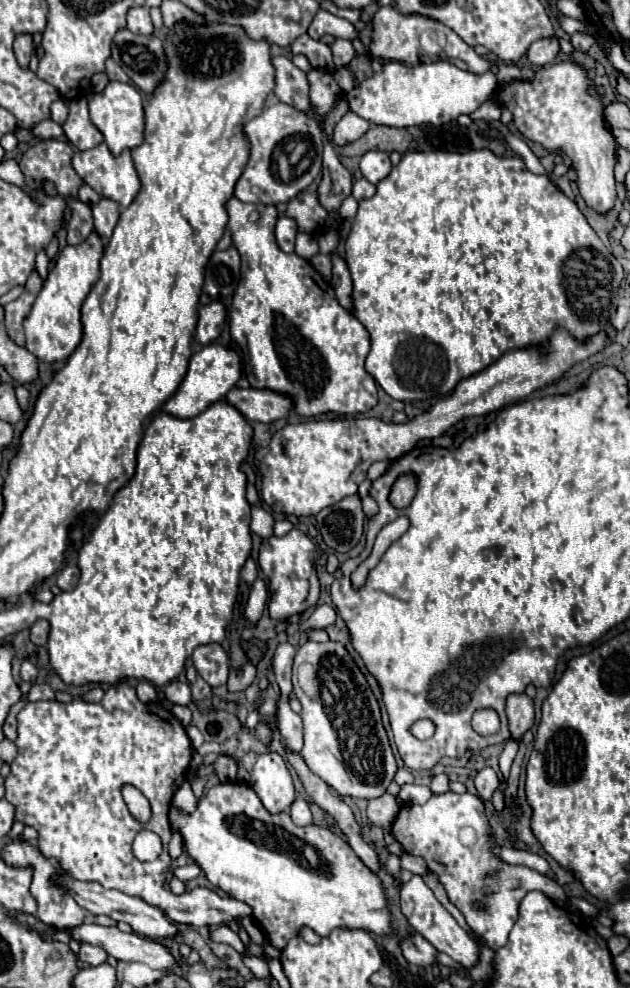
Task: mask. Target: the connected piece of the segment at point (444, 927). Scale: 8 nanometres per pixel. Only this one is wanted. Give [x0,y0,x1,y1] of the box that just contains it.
[400,876,478,968]

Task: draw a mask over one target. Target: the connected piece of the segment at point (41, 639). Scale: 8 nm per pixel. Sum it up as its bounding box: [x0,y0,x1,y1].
[30,620,50,646]

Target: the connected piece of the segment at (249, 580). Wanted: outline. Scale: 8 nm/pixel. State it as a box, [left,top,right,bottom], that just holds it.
[240,558,258,588]

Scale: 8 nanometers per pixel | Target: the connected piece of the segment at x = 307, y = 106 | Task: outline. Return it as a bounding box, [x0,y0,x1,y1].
[272,56,312,112]

